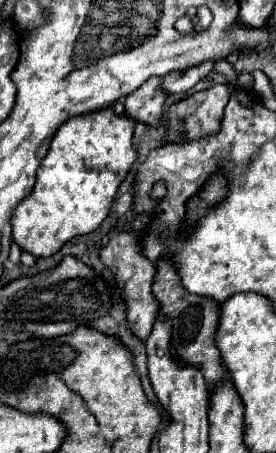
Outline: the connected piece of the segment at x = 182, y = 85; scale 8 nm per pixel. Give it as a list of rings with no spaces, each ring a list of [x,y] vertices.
[[[202,62],[202,64],[196,64],[184,72],[178,72],[178,74],[168,74],[162,78],[162,84],[160,88],[166,92],[166,94],[180,94],[180,92],[186,92],[190,90],[194,84],[198,84],[204,76],[208,76],[208,72],[212,70],[212,62]]]

